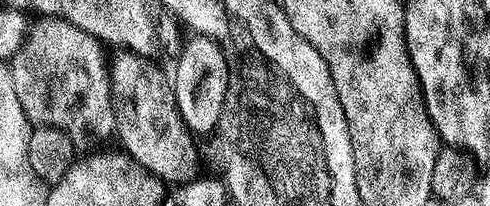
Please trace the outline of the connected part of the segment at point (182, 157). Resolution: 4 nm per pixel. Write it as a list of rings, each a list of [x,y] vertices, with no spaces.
[[[124,48],[118,49],[117,54],[108,59],[107,69],[109,72],[109,92],[113,95],[114,103],[119,104],[119,110],[125,113],[125,118],[118,117],[115,122],[115,134],[121,137],[120,145],[124,153],[132,156],[133,159],[143,167],[148,174],[154,178],[160,178],[166,184],[184,184],[194,182],[203,170],[203,154],[196,146],[194,135],[189,133],[183,124],[170,79],[153,63],[147,62],[140,54]]]

